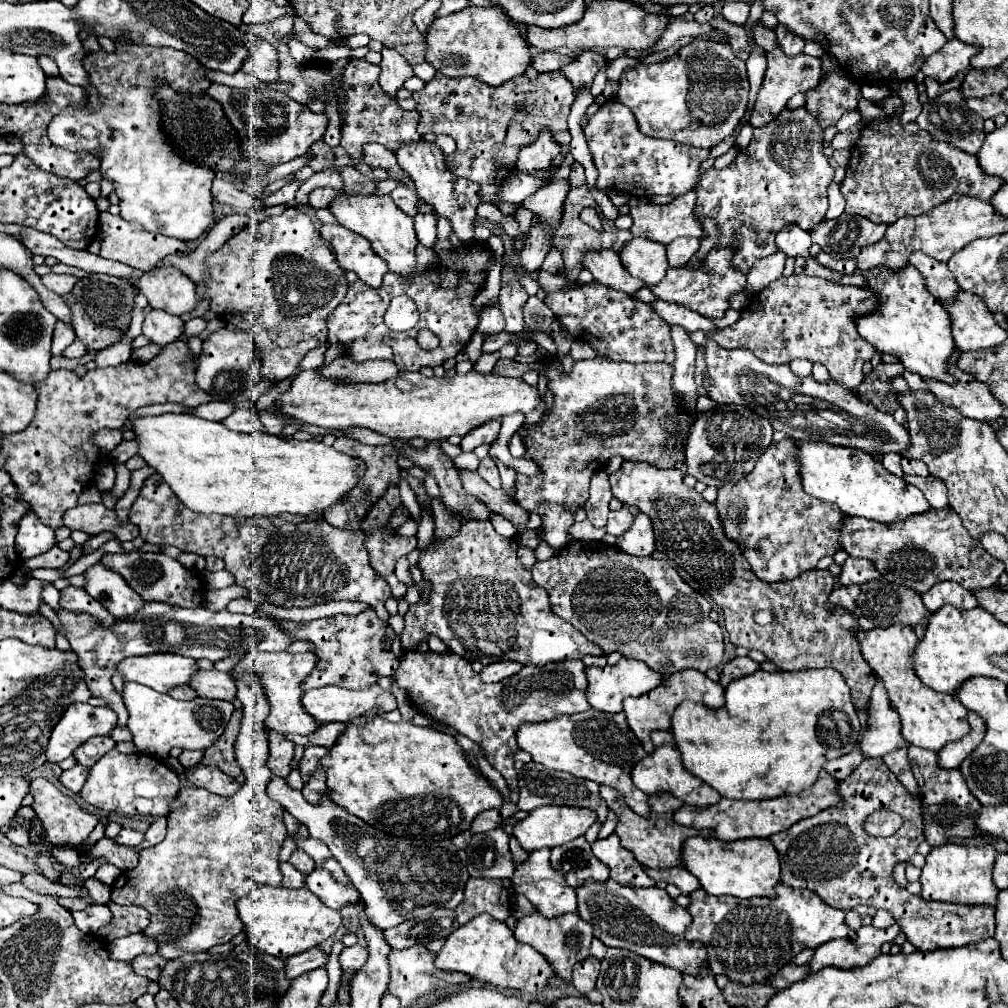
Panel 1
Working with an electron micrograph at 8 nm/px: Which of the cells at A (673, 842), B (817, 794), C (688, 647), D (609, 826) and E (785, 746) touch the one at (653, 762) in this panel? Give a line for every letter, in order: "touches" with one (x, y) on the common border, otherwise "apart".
A: touches (669, 794)
B: touches (703, 806)
C: apart
D: apart
E: touches (689, 771)

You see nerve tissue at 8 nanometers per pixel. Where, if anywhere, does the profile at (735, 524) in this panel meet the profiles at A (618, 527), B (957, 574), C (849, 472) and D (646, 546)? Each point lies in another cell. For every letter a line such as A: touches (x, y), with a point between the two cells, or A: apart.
A: apart
B: touches (839, 533)
C: touches (809, 493)
D: apart

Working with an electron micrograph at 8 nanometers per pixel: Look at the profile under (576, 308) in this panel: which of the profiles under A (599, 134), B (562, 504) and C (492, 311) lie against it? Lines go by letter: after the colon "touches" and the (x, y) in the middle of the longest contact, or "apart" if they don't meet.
A: apart
B: touches (633, 362)
C: apart

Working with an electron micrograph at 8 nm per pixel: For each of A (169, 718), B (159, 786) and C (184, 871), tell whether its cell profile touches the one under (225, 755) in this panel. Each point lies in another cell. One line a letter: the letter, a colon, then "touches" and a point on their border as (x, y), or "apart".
A: touches (221, 733)
B: apart
C: touches (235, 741)

